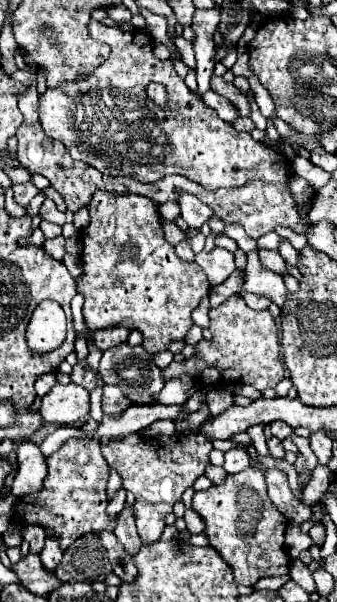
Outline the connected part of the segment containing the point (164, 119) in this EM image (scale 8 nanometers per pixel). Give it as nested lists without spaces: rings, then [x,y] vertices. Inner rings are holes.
[[[97,20],[89,22],[89,36],[97,42],[111,46],[111,56],[81,82],[67,82],[53,90],[45,90],[39,96],[39,122],[43,132],[53,140],[65,144],[67,152],[105,176],[131,176],[139,182],[157,182],[167,174],[183,174],[189,180],[205,186],[205,190],[237,188],[245,186],[249,180],[259,178],[263,182],[289,182],[293,168],[283,156],[251,138],[249,132],[235,132],[229,122],[223,122],[215,110],[207,108],[201,96],[189,92],[185,82],[177,76],[171,60],[159,60],[153,54],[153,38],[145,30],[123,32],[115,26],[103,26]],[[149,82],[159,82],[167,90],[169,106],[161,110],[155,102],[149,102],[145,86]]]

